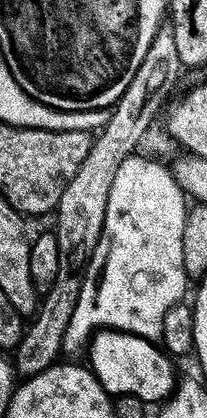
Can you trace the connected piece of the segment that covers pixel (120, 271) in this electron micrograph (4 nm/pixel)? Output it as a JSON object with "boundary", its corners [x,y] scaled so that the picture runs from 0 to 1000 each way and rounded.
{"boundary":[[[643,368],[594,383],[570,402],[565,416],[551,421],[551,438],[531,450],[531,464],[517,474],[512,512],[502,514],[502,548],[473,569],[473,589],[454,598],[454,608],[425,629],[425,644],[406,648],[406,672],[396,675],[396,694],[377,703],[377,722],[357,732],[357,751],[338,751],[338,770],[319,780],[309,799],[304,840],[367,842],[411,830],[440,816],[454,794],[449,787],[565,785],[580,794],[643,794],[652,804],[681,804],[710,813],[754,818],[778,811],[787,799],[787,756],[826,734],[874,725],[894,715],[889,696],[918,682],[918,667],[899,646],[884,641],[879,622],[879,560],[884,536],[899,531],[913,500],[889,493],[899,467],[884,452],[850,440],[850,431],[831,419],[816,400],[783,395],[744,383],[705,383],[681,368]]]}

